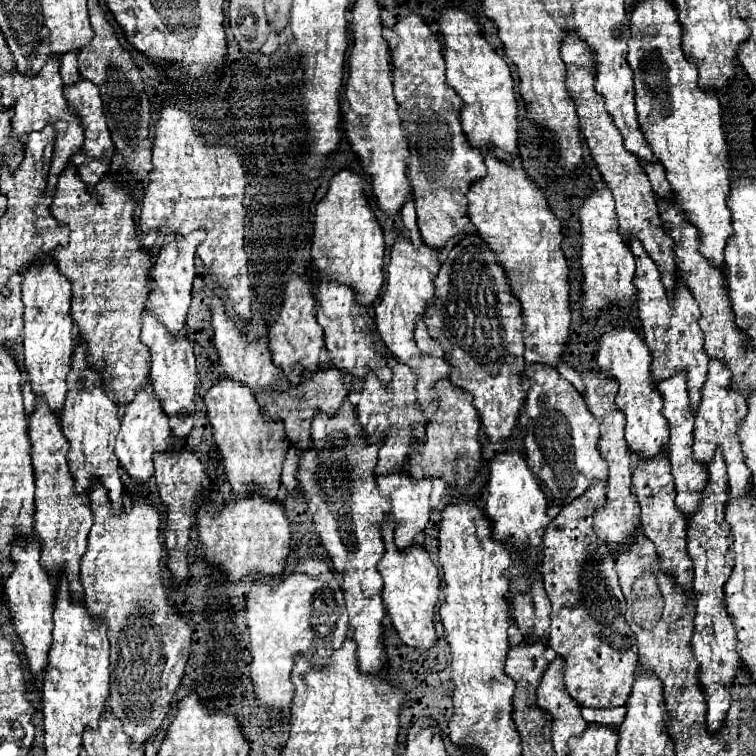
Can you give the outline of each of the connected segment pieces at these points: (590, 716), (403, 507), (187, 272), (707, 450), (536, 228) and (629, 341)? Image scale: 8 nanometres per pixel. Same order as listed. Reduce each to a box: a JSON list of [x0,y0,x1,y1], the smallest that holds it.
[[582,707,626,727],[376,473,432,551],[146,233,204,337],[694,359,752,497],[468,153,570,369],[598,327,668,457]]

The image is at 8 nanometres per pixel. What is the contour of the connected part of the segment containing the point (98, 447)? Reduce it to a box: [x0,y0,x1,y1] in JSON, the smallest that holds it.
[60,341,124,513]

